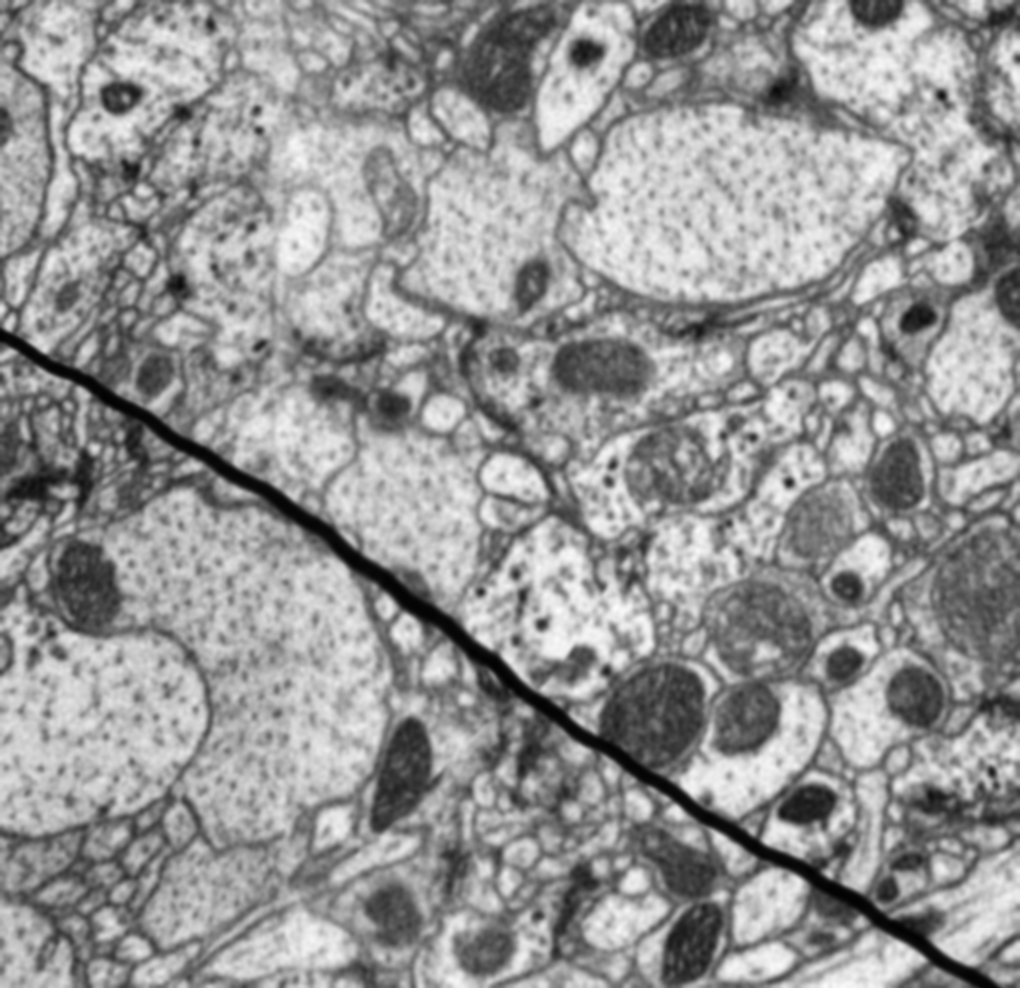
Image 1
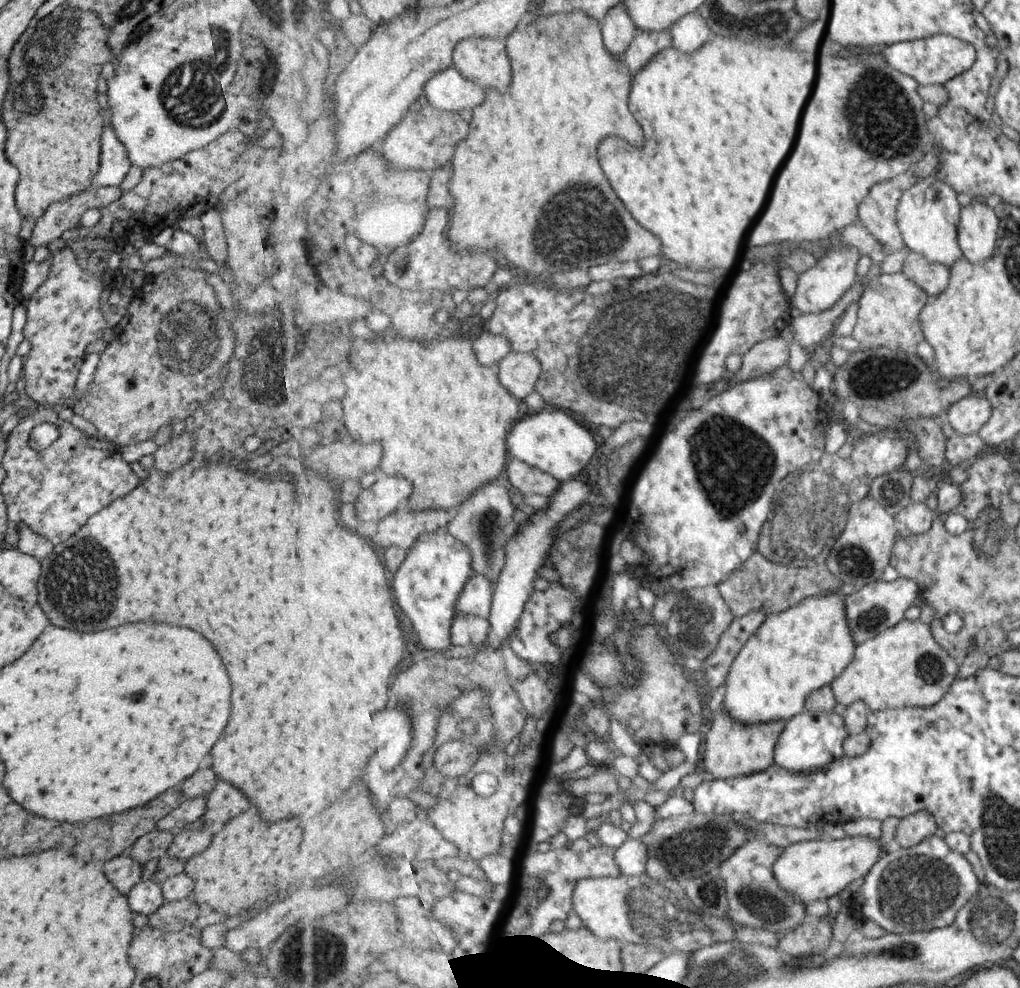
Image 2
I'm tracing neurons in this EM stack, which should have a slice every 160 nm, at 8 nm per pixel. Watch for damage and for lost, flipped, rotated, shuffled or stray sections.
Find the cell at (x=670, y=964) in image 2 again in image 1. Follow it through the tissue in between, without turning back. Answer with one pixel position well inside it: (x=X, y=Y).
(x=770, y=960)

